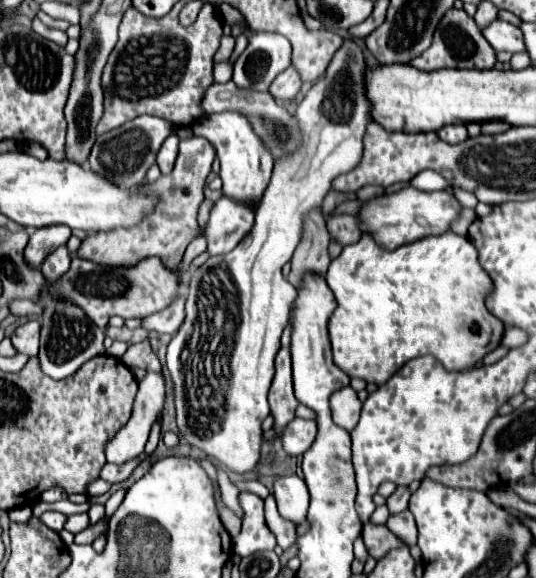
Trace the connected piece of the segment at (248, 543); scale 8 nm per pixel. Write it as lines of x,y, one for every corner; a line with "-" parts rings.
242,491
240,505
244,509
244,519
242,519
240,535
234,537
234,551
246,557
256,551
274,549
276,537
264,521
264,501
250,491

